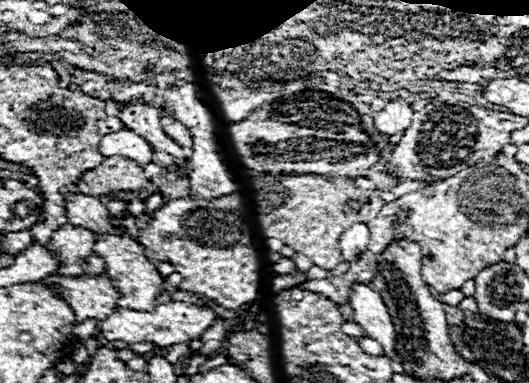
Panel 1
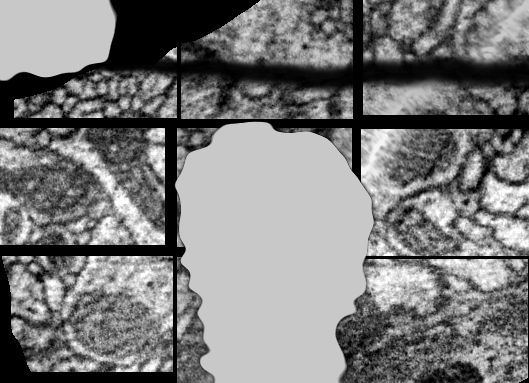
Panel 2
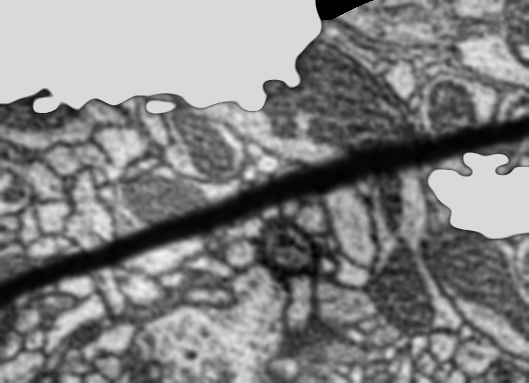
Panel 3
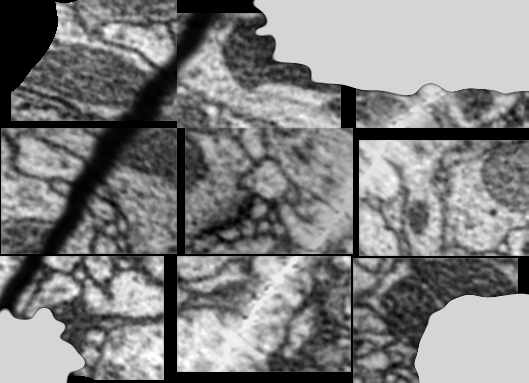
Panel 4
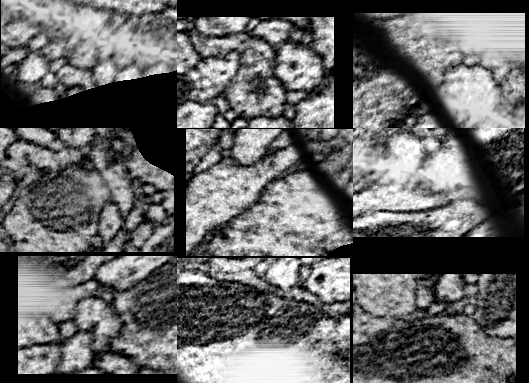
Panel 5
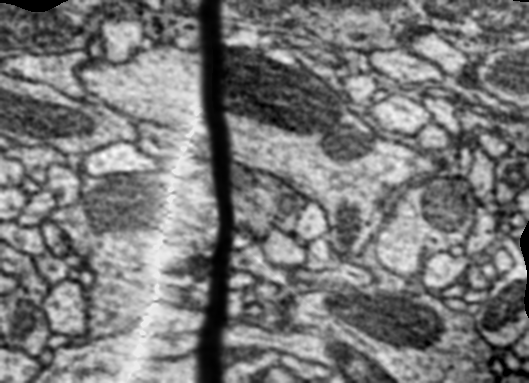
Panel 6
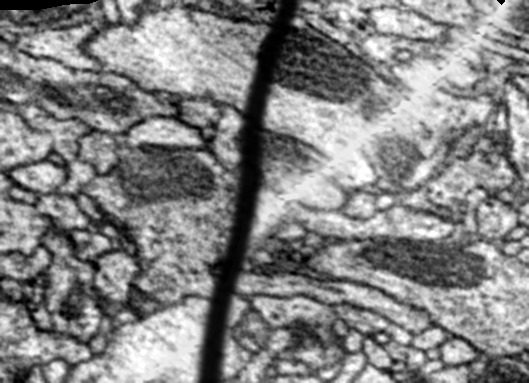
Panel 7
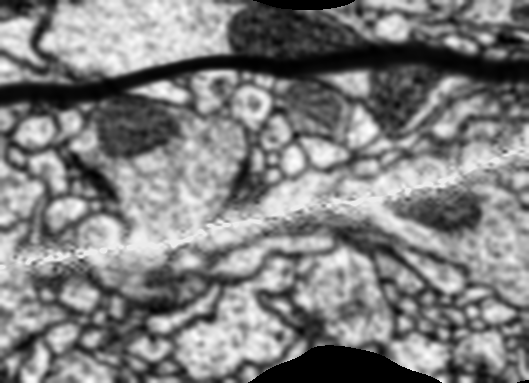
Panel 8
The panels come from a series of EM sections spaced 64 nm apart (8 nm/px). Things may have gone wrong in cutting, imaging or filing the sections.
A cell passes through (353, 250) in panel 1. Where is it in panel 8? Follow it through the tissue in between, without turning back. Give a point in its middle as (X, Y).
(362, 129)

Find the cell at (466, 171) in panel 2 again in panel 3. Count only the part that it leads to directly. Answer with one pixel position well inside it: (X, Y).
(148, 165)

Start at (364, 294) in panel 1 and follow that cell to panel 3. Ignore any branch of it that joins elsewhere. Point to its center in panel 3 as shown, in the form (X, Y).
(353, 224)

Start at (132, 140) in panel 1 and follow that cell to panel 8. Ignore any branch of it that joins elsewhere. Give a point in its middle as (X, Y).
(162, 89)

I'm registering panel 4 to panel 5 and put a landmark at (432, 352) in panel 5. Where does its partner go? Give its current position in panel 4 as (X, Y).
(477, 286)

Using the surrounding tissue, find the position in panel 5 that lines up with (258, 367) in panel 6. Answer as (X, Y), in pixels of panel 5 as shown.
(347, 180)

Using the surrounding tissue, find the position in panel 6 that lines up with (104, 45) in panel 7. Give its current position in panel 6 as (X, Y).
(81, 70)

